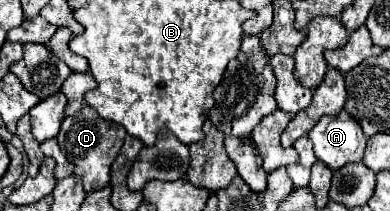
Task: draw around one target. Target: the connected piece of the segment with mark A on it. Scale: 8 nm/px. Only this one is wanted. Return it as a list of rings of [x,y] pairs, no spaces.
[[[341,110],[337,116],[323,116],[307,136],[313,142],[317,160],[325,162],[331,170],[339,170],[343,168],[343,164],[349,164],[349,162],[361,162],[365,144],[367,144],[367,138],[361,132],[361,126],[345,110]]]

